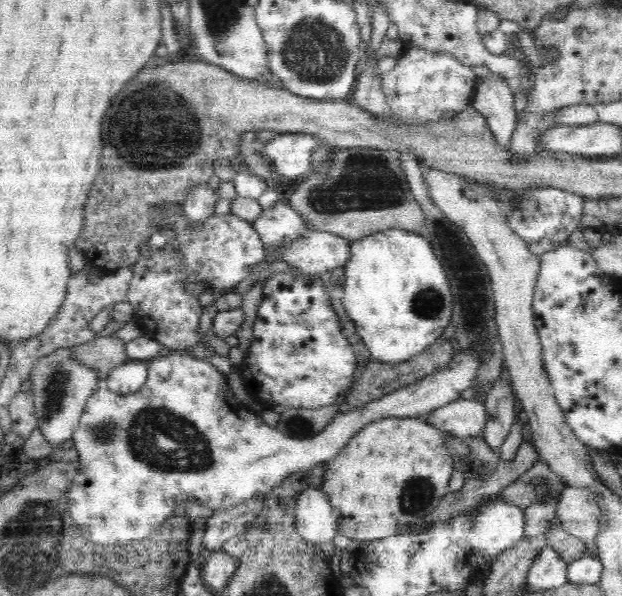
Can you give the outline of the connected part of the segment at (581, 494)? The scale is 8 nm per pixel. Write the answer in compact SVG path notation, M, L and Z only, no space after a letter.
M566 486L558 495L555 515L560 519L563 530L584 543L595 541L600 531L602 511L596 499L597 495L585 487Z

